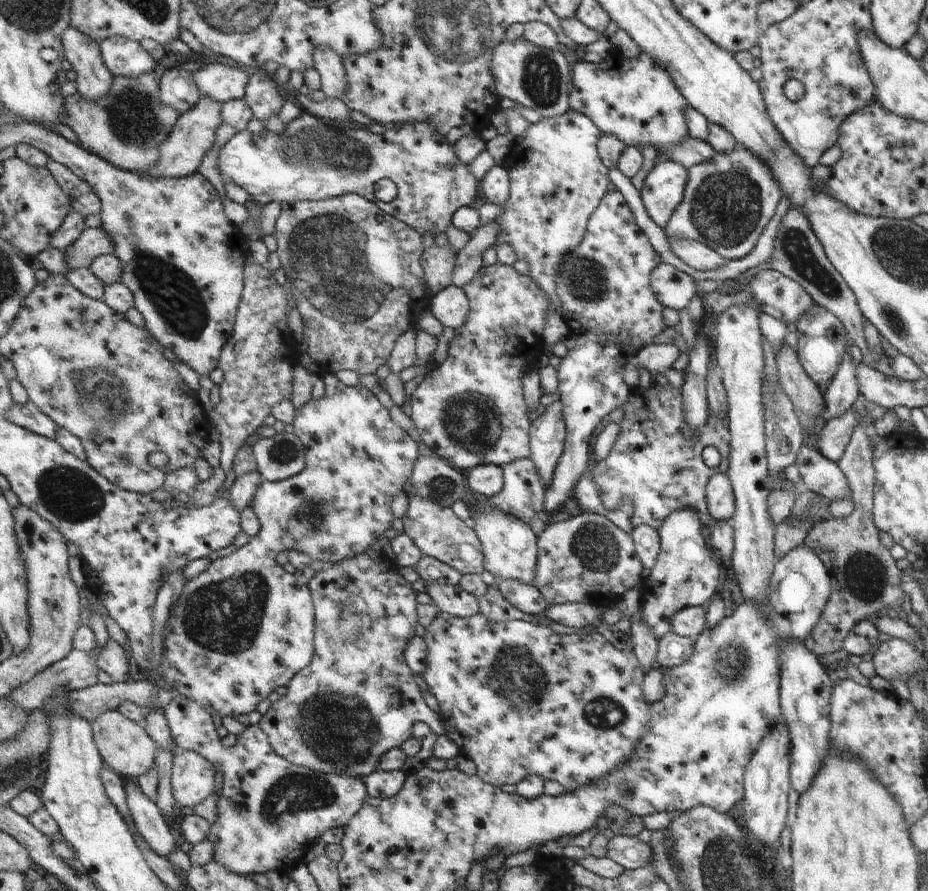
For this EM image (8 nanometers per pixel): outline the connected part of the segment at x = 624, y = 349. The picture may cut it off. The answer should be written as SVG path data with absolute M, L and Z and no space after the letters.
M611 190L603 196L599 206L591 210L591 218L587 218L587 232L577 242L575 248L569 248L563 256L563 262L559 264L557 272L557 292L561 302L561 316L567 326L565 342L571 342L571 350L567 346L567 354L559 358L557 366L557 400L561 400L561 414L567 428L565 436L565 450L563 458L555 470L553 486L547 492L547 512L565 510L569 504L569 492L573 482L583 474L587 468L587 456L589 456L589 436L601 424L603 416L609 416L611 410L621 408L627 400L627 386L623 384L623 378L619 376L621 364L627 360L627 356L635 358L639 350L655 344L657 336L667 328L663 320L665 306L655 298L651 290L651 272L663 264L661 256L651 248L649 240L641 232L641 228L635 224L633 214L623 202L623 196L617 190Z

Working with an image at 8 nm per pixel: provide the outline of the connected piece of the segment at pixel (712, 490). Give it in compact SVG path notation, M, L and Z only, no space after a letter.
M715 472L705 482L705 506L711 520L731 520L733 494L727 480L727 472Z

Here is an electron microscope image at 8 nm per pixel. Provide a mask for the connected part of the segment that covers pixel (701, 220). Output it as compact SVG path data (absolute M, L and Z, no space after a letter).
M735 142L729 152L713 152L711 158L689 168L689 184L685 184L683 200L667 220L665 232L703 244L723 262L739 260L755 248L757 236L773 216L779 198L781 188L769 164Z

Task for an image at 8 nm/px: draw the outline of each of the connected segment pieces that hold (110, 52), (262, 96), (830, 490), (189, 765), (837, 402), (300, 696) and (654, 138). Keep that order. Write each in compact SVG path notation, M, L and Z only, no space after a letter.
M107 38L101 42L103 62L115 78L139 78L151 74L159 62L135 40Z
M265 70L251 72L251 80L249 80L249 86L247 86L245 102L253 110L255 120L259 120L265 130L267 130L267 122L271 118L275 118L275 112L285 106L281 94L277 90L275 80L271 76L267 76Z
M801 442L795 458L793 458L793 466L799 472L801 478L801 488L811 492L811 494L819 494L827 500L833 500L835 496L841 498L843 494L849 494L847 482L843 478L843 474L837 470L837 466L825 458L821 458L809 444Z
M181 752L173 758L171 788L179 808L195 808L215 790L215 766L195 752Z
M841 360L837 366L837 372L829 380L827 388L821 392L823 394L823 406L827 420L841 418L845 412L855 408L857 402L857 384L855 384L855 374L853 366L849 360Z
M375 544L365 554L335 564L327 572L319 572L309 582L309 590L315 604L315 658L311 666L289 682L289 692L285 696L265 706L259 720L259 728L267 734L267 742L271 742L275 754L319 774L363 780L379 770L381 758L387 752L403 748L403 744L415 736L415 726L419 726L419 722L429 724L431 732L437 736L449 734L443 716L435 714L425 704L415 680L417 676L407 666L409 642L417 638L419 604L409 582L399 576L397 564L391 562L389 552Z
M641 54L635 60L625 60L619 68L619 64L613 64L607 70L607 60L601 60L597 64L591 62L577 62L575 72L571 74L571 96L569 106L573 112L585 116L599 128L599 132L613 134L625 142L627 148L637 144L653 144L655 150L665 150L667 144L681 142L681 138L687 134L687 128L683 124L683 96L675 90L671 80L663 70L659 70L657 64L651 64L651 60Z

